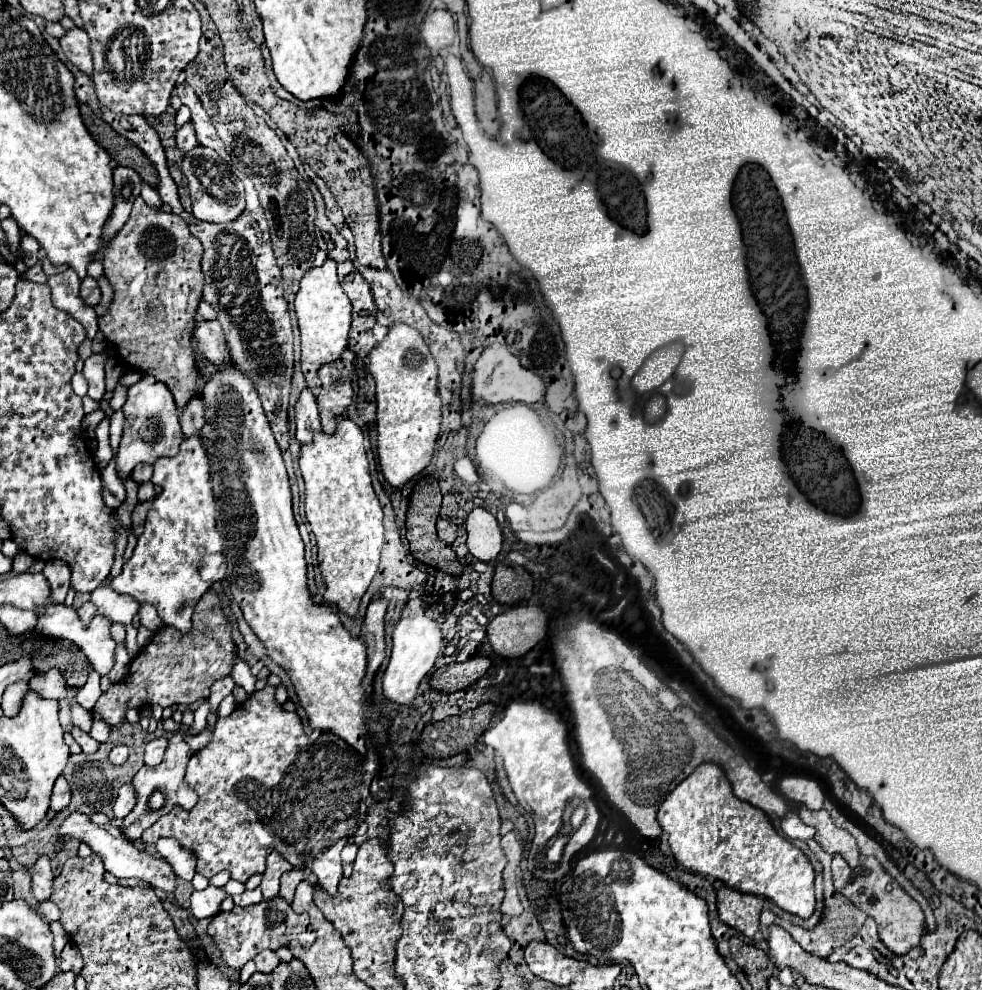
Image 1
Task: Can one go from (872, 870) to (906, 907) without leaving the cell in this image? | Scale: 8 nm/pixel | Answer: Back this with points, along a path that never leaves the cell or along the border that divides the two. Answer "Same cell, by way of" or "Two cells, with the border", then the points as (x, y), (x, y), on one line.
Same cell, by way of (893, 904)

